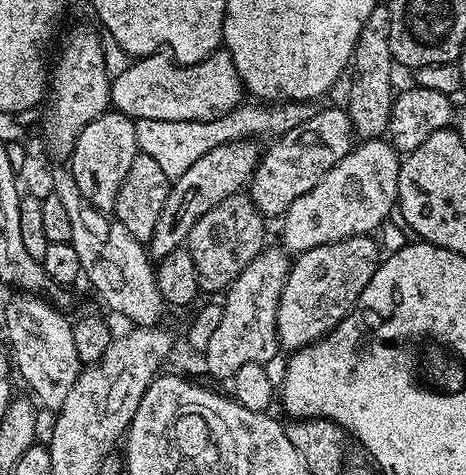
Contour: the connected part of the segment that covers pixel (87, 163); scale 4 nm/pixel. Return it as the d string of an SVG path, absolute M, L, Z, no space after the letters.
M106 112L91 120L79 132L79 136L73 141L73 152L67 159L67 168L72 172L75 184L79 184L79 190L83 192L85 199L97 209L108 211L119 196L119 184L123 184L123 176L127 176L131 160L135 160L138 152L134 119L118 112Z

